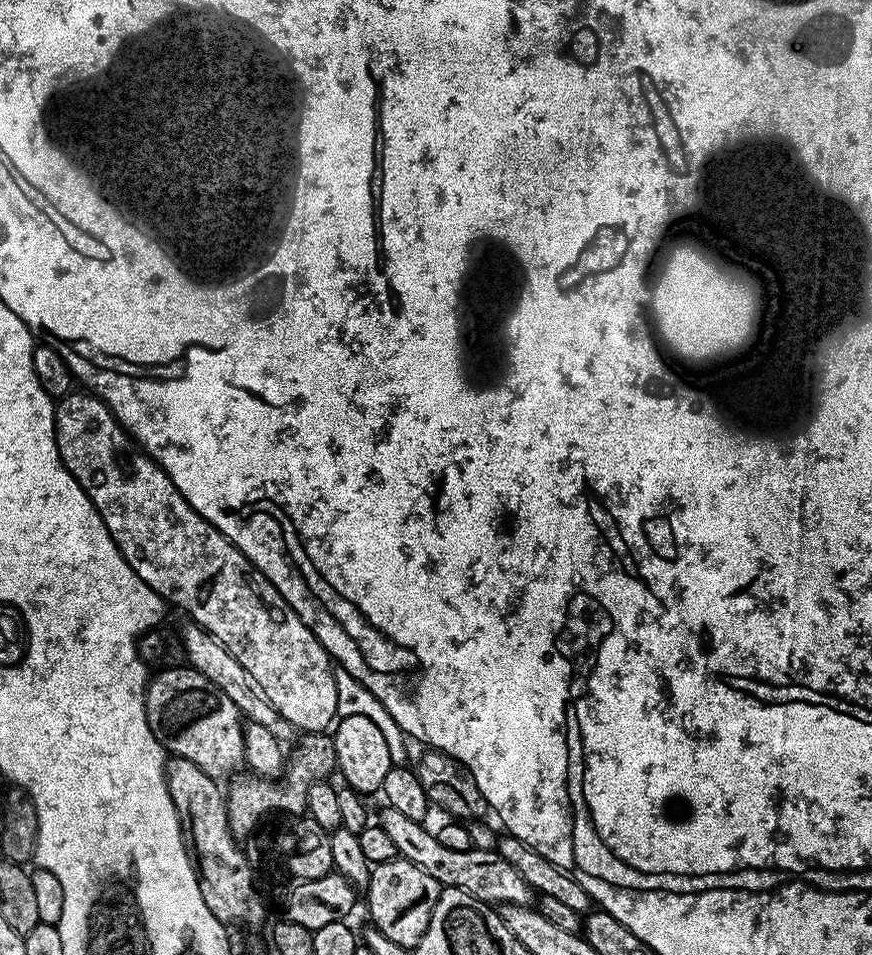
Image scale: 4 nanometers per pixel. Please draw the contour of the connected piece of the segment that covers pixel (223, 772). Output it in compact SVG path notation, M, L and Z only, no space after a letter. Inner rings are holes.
M190 666L159 669L149 679L148 689L144 692L144 705L150 730L154 734L154 738L158 738L165 753L181 756L194 762L194 766L206 770L206 774L210 774L217 782L223 781L223 776L231 777L241 771L240 767L242 769L245 767L245 721L240 715L238 706L234 706L234 702L230 702L230 698L226 698L226 694L222 694L222 690L218 690L218 686L214 686L214 682L210 682L210 678L198 674L198 670L194 670Z

